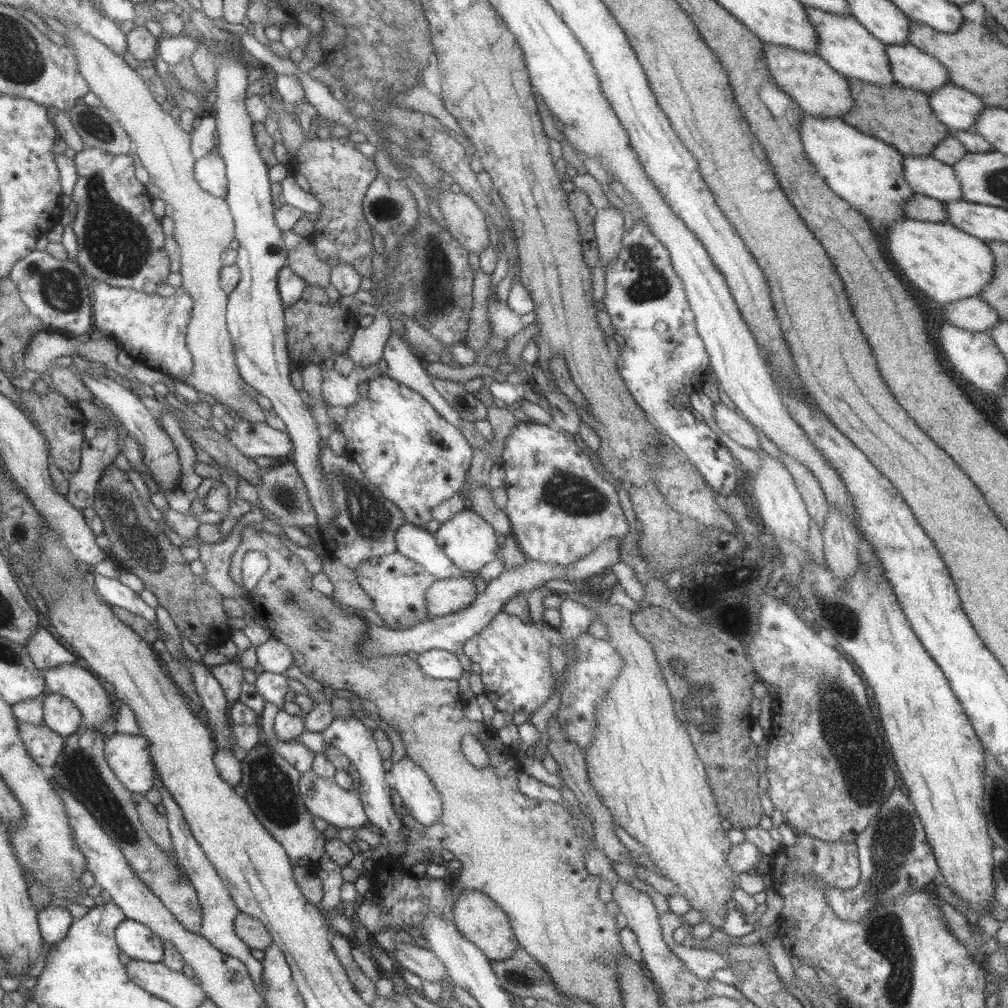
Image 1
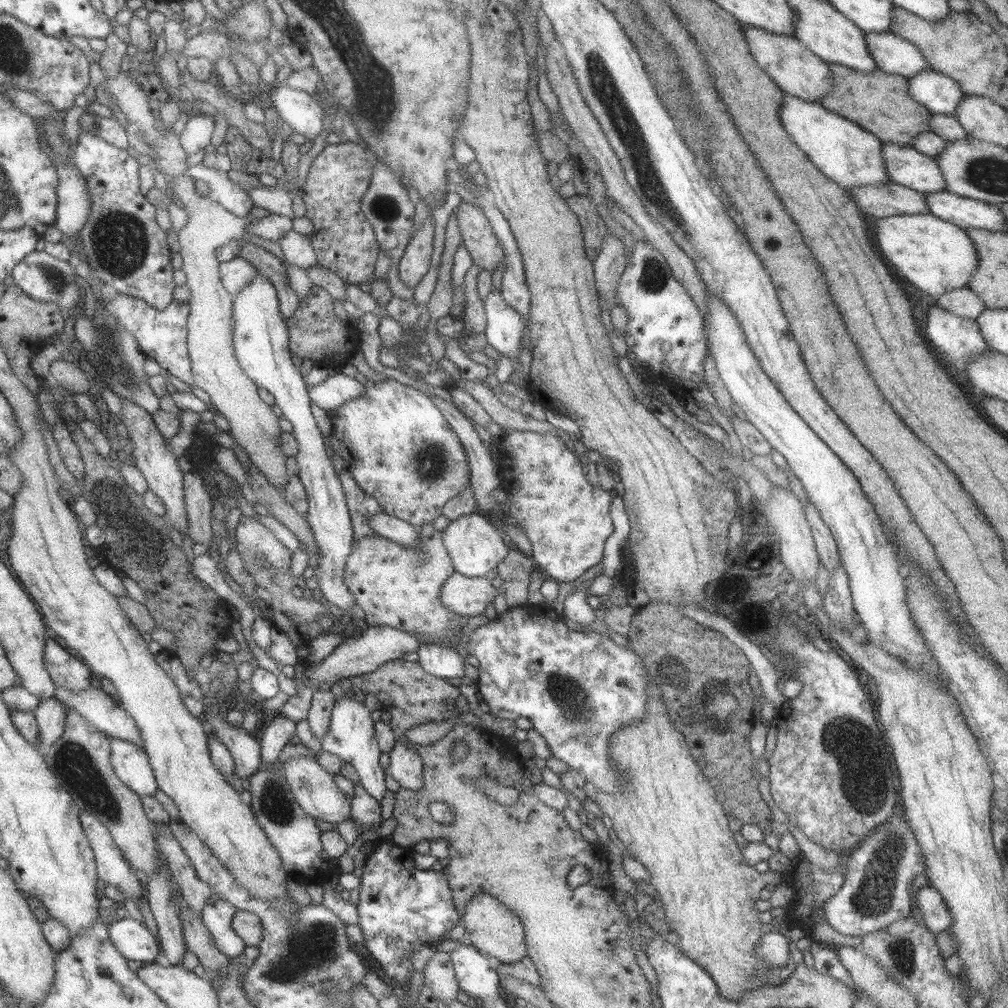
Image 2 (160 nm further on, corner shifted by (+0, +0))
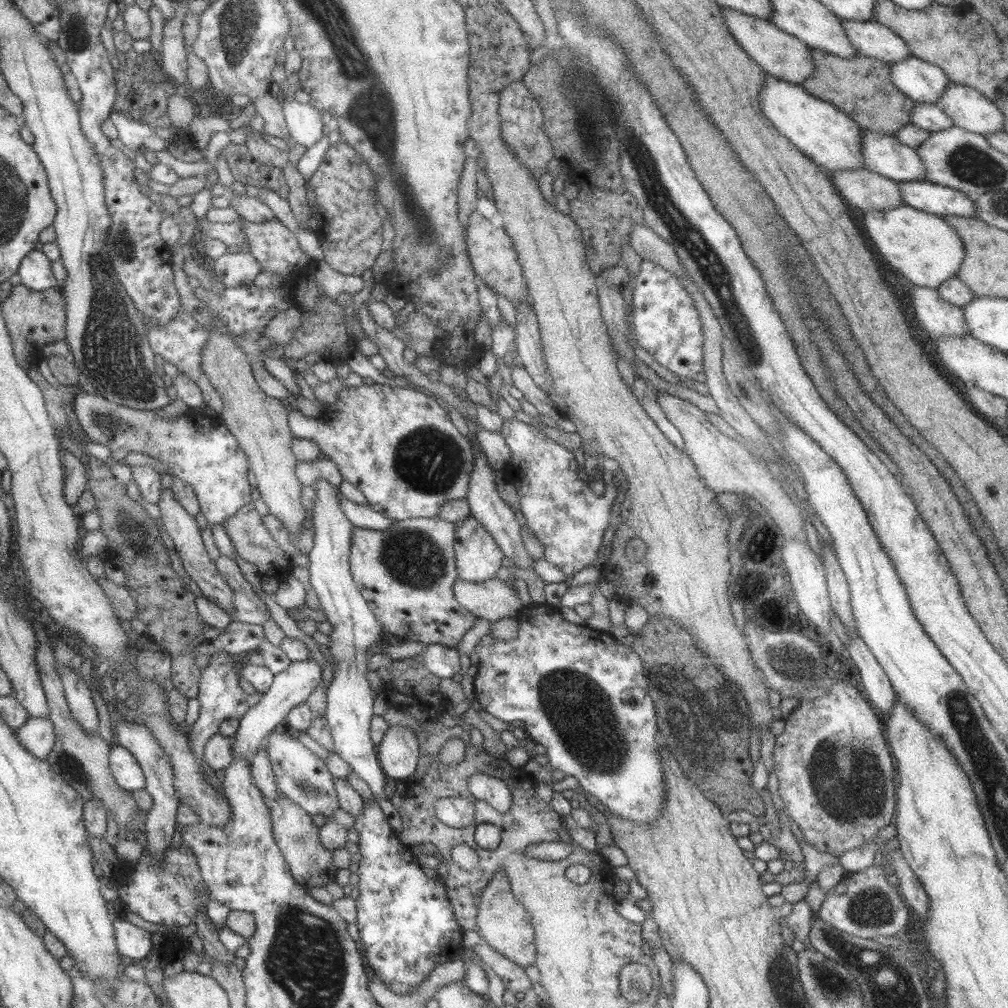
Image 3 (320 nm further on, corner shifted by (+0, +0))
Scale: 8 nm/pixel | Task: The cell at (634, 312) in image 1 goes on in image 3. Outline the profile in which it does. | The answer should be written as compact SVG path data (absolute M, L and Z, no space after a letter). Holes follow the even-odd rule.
M642 260L640 266L639 274L633 278L633 329L629 330L633 344L645 349L655 362L678 376L684 384L704 383L704 336L693 299L682 282L668 270L649 260Z

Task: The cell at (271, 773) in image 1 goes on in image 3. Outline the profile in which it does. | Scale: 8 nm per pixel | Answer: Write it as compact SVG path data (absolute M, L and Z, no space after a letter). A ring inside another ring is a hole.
M278 792L273 801L266 804L272 822L272 835L277 848L281 851L291 876L297 884L306 889L313 886L324 887L335 880L335 865L329 849L318 839L318 828L311 821L311 815L304 812Z

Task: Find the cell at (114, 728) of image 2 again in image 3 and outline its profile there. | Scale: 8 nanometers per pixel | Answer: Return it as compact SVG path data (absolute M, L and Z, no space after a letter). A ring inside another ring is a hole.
M121 717L113 726L113 730L115 730L115 739L113 740L117 740L117 745L128 750L138 762L144 776L144 788L153 799L153 806L147 813L142 830L146 834L147 848L154 863L160 863L162 852L169 845L173 828L175 828L177 808L181 805L177 796L175 796L174 772L170 758L164 755L165 751L159 746L157 740L154 739L151 731L145 725L136 724Z

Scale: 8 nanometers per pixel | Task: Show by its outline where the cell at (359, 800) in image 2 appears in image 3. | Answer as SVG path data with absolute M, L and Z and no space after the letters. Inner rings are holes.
M375 800L373 801L363 801L363 811L361 814L357 815L354 819L354 829L358 832L358 840L356 844L358 846L358 853L361 856L360 863L358 864L358 870L356 874L358 875L358 896L356 900L356 921L354 924L358 927L359 944L363 949L363 954L365 954L365 960L367 964L371 966L373 970L374 980L379 979L391 993L399 995L407 995L407 993L415 993L418 986L429 976L429 973L440 964L445 964L447 961L455 958L460 950L463 949L461 946L462 928L455 922L453 911L451 910L450 902L448 901L446 890L441 878L438 876L437 881L432 881L425 876L423 871L421 871L421 866L419 864L419 859L416 859L415 854L410 850L408 845L403 844L397 838L397 832L389 827L387 819L381 808L378 806Z

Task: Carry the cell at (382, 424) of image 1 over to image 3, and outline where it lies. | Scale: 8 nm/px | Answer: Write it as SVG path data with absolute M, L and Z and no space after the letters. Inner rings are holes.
M374 382L373 385L363 384L359 387L345 387L338 392L334 403L323 404L322 412L319 412L313 418L301 414L300 411L289 410L288 427L294 437L306 438L316 442L322 457L331 460L337 467L341 480L352 484L357 490L360 490L365 497L366 505L370 506L375 512L385 515L387 519L400 521L407 518L433 518L438 516L439 507L444 502L463 499L467 494L468 476L473 470L476 457L471 449L470 442L455 429L455 426L449 420L447 412L441 406L437 405L437 401L433 399L433 396L426 396L417 391L417 388L404 386L402 383L397 382L388 384Z

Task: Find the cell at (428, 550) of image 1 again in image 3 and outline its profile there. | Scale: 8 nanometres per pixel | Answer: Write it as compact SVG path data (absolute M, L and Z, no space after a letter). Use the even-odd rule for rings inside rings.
M340 492L336 494L339 510L353 527L367 530L385 530L393 520L375 512L370 506L355 504L345 498Z

